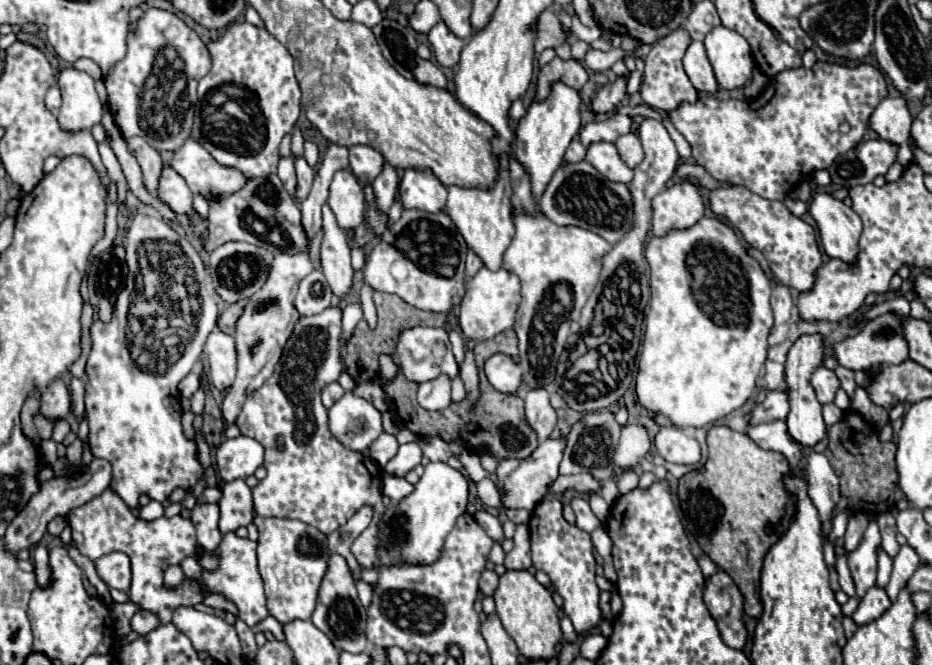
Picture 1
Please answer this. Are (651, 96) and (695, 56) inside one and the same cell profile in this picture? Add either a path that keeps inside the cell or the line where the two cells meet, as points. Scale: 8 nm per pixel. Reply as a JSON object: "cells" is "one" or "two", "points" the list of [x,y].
{"cells":"two","points":[[691,40],[687,51],[684,53],[682,63],[690,83],[699,92]]}

